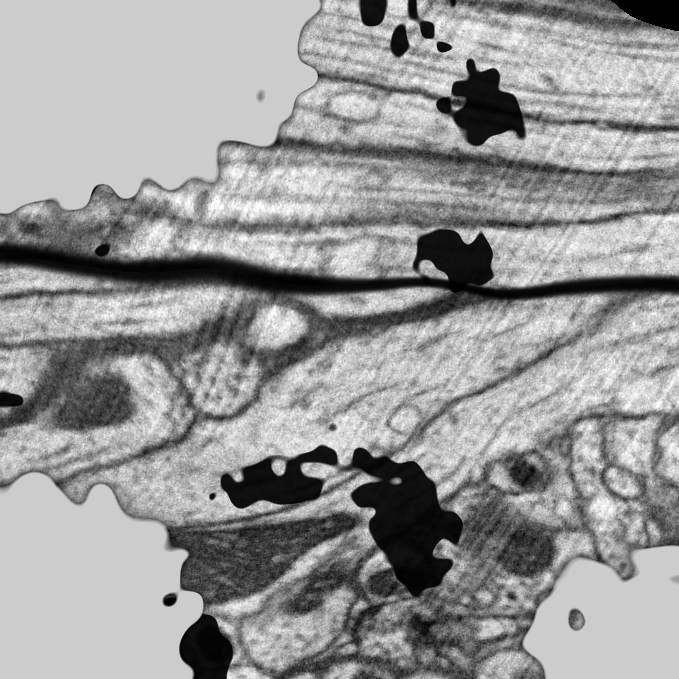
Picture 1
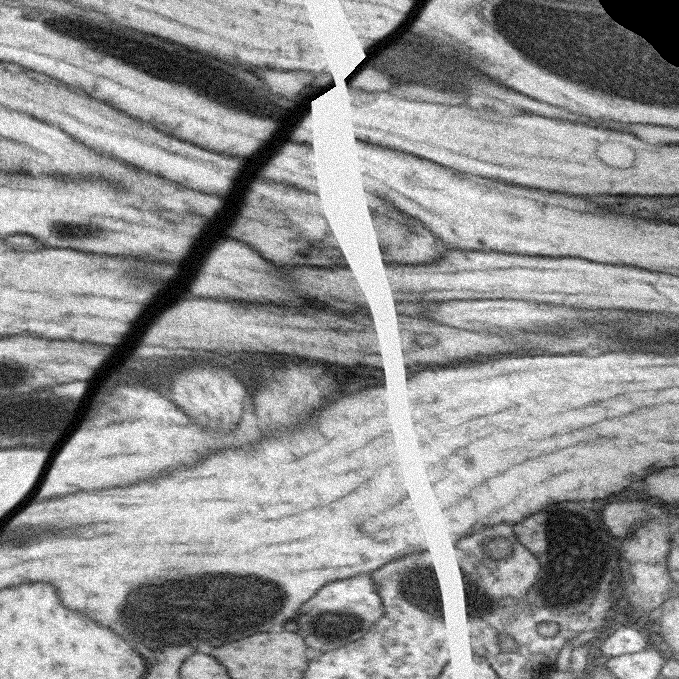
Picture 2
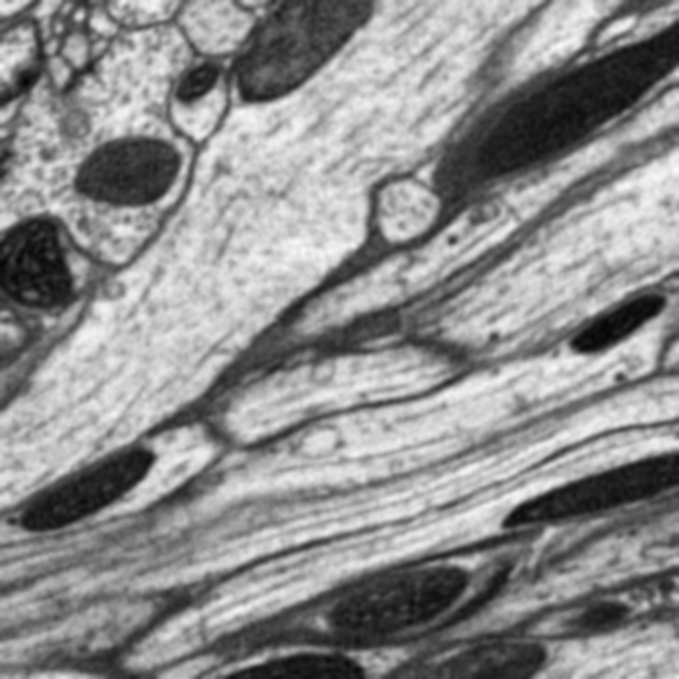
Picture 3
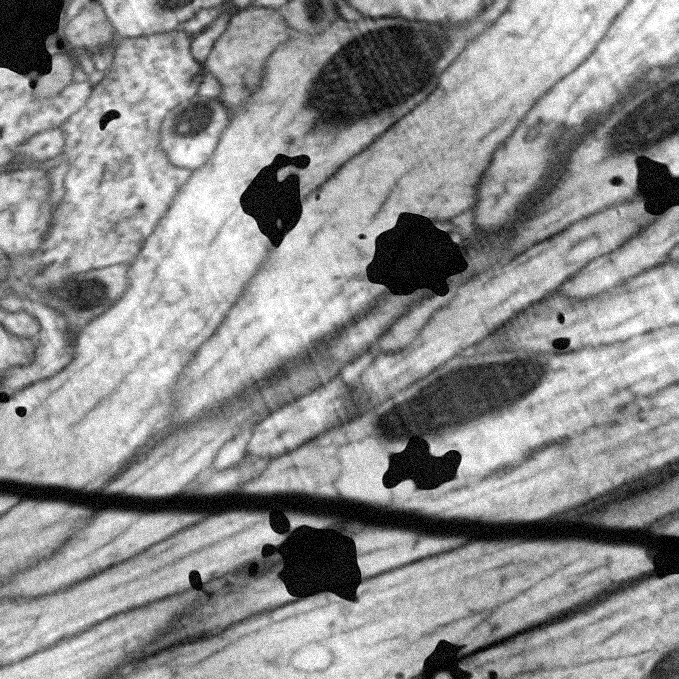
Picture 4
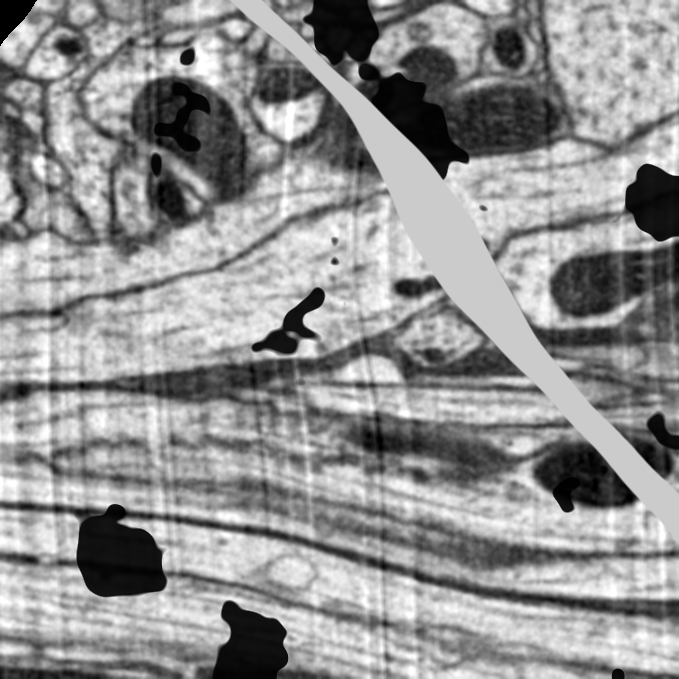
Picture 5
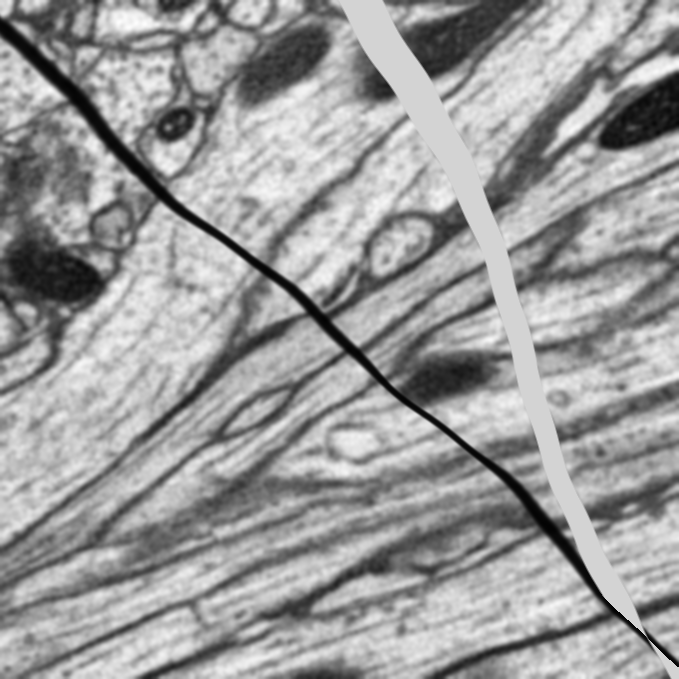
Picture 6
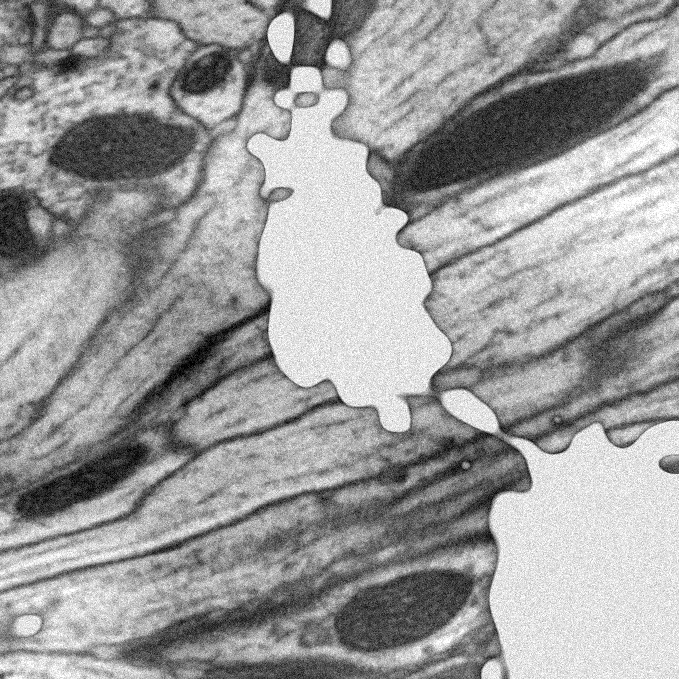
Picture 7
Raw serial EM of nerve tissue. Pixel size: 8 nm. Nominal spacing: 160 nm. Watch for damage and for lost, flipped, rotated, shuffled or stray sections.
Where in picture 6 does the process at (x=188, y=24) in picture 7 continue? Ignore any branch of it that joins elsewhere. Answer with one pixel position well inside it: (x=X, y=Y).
(x=210, y=63)

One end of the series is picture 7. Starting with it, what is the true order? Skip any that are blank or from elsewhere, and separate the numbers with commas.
7, 3, 2, 6, 4, 1, 5

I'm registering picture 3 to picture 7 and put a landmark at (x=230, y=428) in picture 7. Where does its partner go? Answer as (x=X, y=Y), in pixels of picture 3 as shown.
(x=228, y=442)

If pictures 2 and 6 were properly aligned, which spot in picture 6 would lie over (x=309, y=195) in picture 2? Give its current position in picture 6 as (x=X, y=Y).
(x=382, y=458)

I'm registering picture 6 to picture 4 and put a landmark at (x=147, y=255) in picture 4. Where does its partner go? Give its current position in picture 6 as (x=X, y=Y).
(x=146, y=244)

